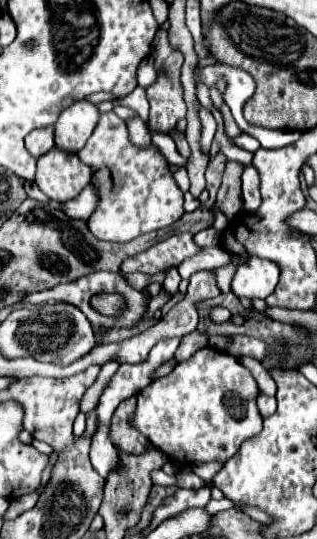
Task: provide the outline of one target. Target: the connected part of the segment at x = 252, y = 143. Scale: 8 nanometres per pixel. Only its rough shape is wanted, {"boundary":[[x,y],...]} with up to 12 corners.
{"boundary":[[248,134],[231,139],[249,152],[256,152],[260,143]]}

